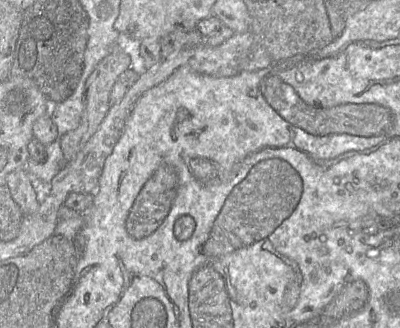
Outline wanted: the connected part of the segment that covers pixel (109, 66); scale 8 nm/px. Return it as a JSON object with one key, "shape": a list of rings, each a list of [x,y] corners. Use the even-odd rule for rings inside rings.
{"shape":[[[113,48],[113,51],[103,58],[95,67],[86,81],[83,93],[83,112],[80,125],[72,131],[67,132],[61,138],[60,145],[66,163],[72,161],[89,139],[98,130],[101,122],[110,109],[110,94],[118,77],[130,69],[131,59],[122,49]]]}

